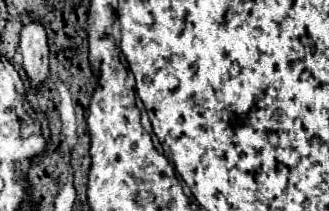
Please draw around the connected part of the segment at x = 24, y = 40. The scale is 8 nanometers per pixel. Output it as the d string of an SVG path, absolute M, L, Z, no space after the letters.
M31 20L21 30L19 50L23 54L23 68L29 74L33 86L39 86L49 78L49 48L43 24Z

